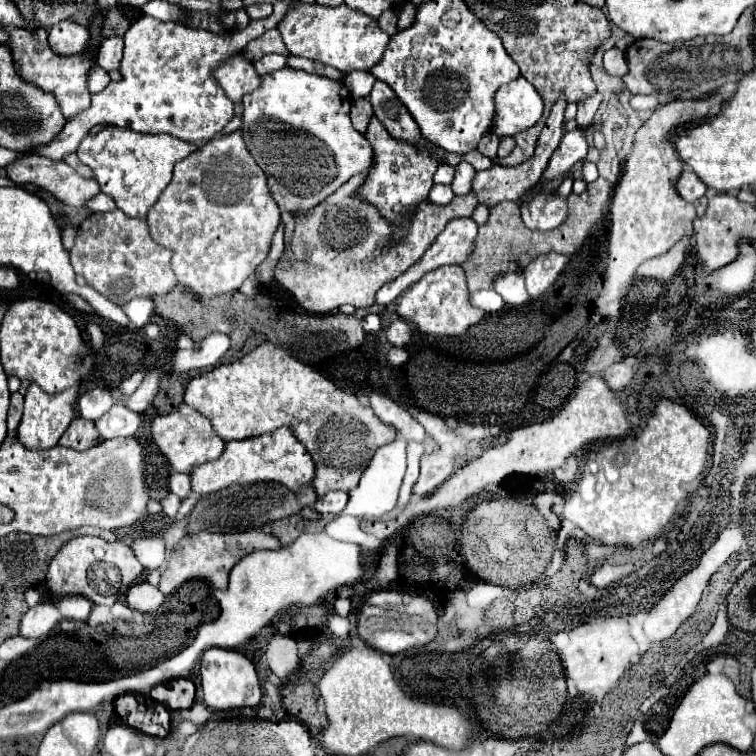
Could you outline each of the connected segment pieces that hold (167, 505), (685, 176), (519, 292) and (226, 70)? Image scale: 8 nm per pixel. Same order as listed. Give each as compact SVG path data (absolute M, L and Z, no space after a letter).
M167 494L167 498L161 500L163 504L163 512L169 516L169 518L175 518L177 516L177 510L181 506L181 500L175 496L175 494Z
M685 166L679 182L677 182L677 192L687 200L687 202L697 202L699 198L705 196L707 186L703 186L703 182L699 182L699 176Z
M509 272L499 274L493 278L493 290L505 300L509 306L521 306L529 300L529 294L525 290L523 274L521 272Z
M241 54L229 58L213 72L213 76L225 90L225 94L235 102L239 102L247 92L253 92L259 86L259 74L255 72L253 64Z

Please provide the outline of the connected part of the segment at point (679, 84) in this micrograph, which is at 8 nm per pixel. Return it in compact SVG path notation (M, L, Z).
M753 8L741 14L737 26L727 36L699 36L685 44L665 44L651 38L635 40L627 48L629 72L623 76L623 82L631 94L651 94L659 100L659 104L667 104L671 100L699 98L715 88L721 88L729 80L739 82L741 74L753 70L755 66L751 30Z

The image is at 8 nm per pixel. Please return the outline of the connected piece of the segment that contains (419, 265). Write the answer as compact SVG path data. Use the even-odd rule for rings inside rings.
M455 218L451 220L445 230L435 238L433 246L427 248L427 252L411 266L407 268L401 276L397 276L395 280L383 284L377 294L375 294L375 304L381 304L381 306L389 306L391 302L395 302L395 298L399 298L399 294L403 294L411 284L415 284L423 274L439 268L439 266L445 266L445 264L461 264L473 250L473 242L475 242L475 236L477 236L477 224L473 218Z

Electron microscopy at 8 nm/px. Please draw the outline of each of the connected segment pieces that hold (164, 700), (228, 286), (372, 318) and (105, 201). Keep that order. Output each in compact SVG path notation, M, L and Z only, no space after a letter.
M173 678L151 690L151 698L171 710L191 708L195 700L195 684L187 678Z
M237 130L233 134L211 138L211 142L175 164L173 180L149 210L147 224L153 240L173 252L171 266L178 282L199 296L213 298L225 292L235 292L265 260L271 238L281 224L281 212L271 198L263 170L247 152L241 130Z
M367 314L367 316L363 318L361 326L363 326L363 330L365 330L367 334L377 334L379 328L381 328L381 318L379 318L377 314Z
M97 194L95 198L91 198L87 202L87 208L91 212L109 212L109 210L115 210L117 206L115 206L115 202L107 194Z

